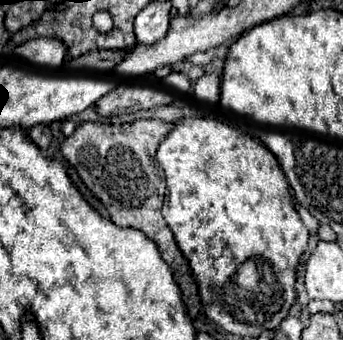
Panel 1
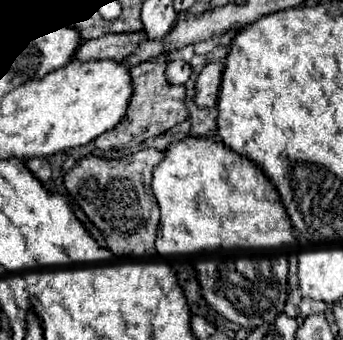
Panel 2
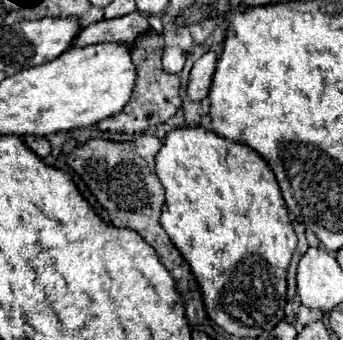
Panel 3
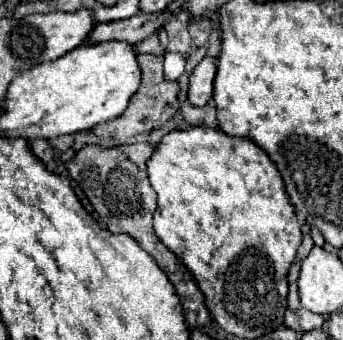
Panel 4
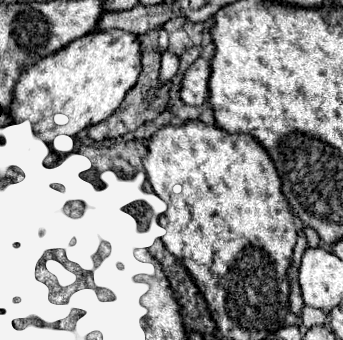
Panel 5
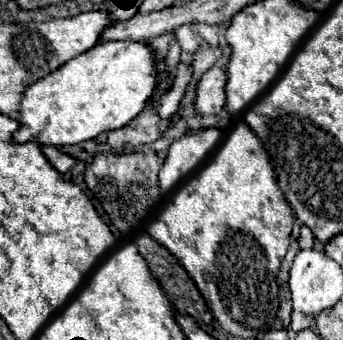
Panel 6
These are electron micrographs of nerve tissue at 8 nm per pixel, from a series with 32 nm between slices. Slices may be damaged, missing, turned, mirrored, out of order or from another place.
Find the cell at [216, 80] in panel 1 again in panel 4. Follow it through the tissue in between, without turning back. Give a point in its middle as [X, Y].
[202, 85]

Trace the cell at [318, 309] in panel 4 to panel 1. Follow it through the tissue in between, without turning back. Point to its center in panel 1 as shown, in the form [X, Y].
[331, 276]

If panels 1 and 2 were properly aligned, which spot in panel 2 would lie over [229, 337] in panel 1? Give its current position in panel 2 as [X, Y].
[226, 326]

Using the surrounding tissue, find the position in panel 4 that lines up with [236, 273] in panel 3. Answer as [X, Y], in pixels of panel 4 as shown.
[235, 274]

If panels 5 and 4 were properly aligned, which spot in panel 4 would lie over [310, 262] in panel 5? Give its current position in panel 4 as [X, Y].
[311, 265]

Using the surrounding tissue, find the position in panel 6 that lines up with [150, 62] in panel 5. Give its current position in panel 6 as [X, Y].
[162, 70]

